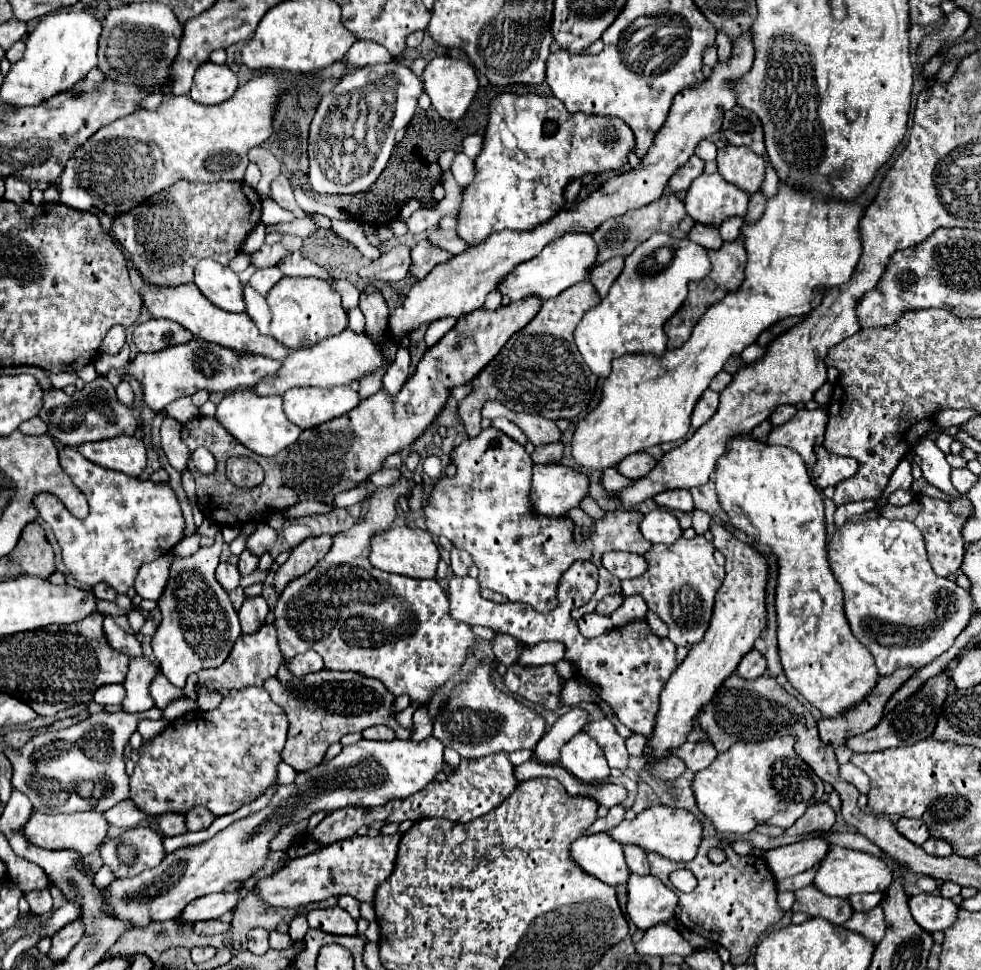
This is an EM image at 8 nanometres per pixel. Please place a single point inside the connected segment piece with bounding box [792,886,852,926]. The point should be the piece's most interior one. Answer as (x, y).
(808, 900)

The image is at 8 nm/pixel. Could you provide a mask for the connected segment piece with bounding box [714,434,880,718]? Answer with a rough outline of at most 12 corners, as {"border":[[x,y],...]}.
{"border":[[752,434],[716,462],[734,528],[778,556],[788,682],[824,718],[878,684],[830,574],[798,452]]}

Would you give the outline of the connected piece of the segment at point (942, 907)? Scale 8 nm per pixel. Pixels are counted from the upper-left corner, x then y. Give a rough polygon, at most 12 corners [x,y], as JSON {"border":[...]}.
{"border":[[926,892],[909,897],[914,920],[930,934],[948,930],[960,910]]}

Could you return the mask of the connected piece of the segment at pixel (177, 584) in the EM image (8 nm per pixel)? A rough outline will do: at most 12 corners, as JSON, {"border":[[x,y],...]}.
{"border":[[222,542],[172,564],[152,648],[162,674],[224,664],[238,614],[214,576]]}

